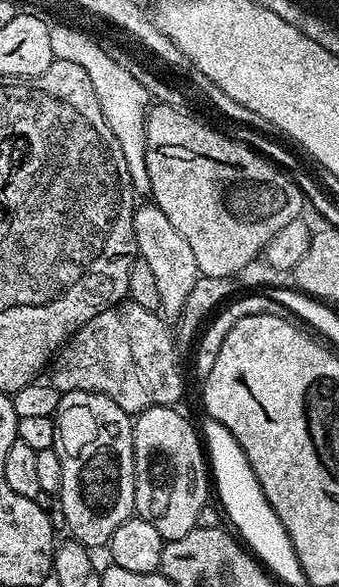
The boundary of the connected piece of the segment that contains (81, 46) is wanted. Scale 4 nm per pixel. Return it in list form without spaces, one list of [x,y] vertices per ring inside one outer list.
[[[52,25],[49,29],[51,50],[55,60],[68,60],[80,64],[91,79],[92,90],[99,100],[99,108],[103,111],[104,122],[108,126],[110,137],[117,146],[119,156],[127,161],[128,175],[134,193],[141,196],[150,195],[150,173],[147,172],[146,162],[146,124],[145,116],[149,111],[151,99],[139,80],[127,69],[120,67],[112,60],[106,47],[102,48],[85,33],[71,26]]]

